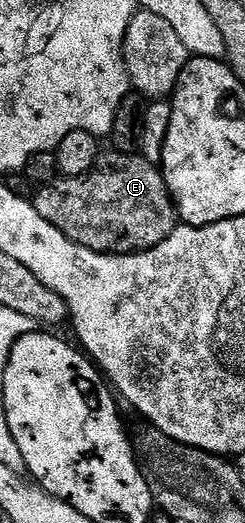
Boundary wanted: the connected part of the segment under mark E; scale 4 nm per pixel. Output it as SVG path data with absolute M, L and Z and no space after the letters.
M102 151L97 157L97 165L85 176L66 176L58 178L52 184L36 189L37 196L32 197L35 210L55 226L62 234L68 232L166 232L172 234L178 227L179 217L173 206L173 195L165 181L165 173L156 164L146 160L140 154Z

